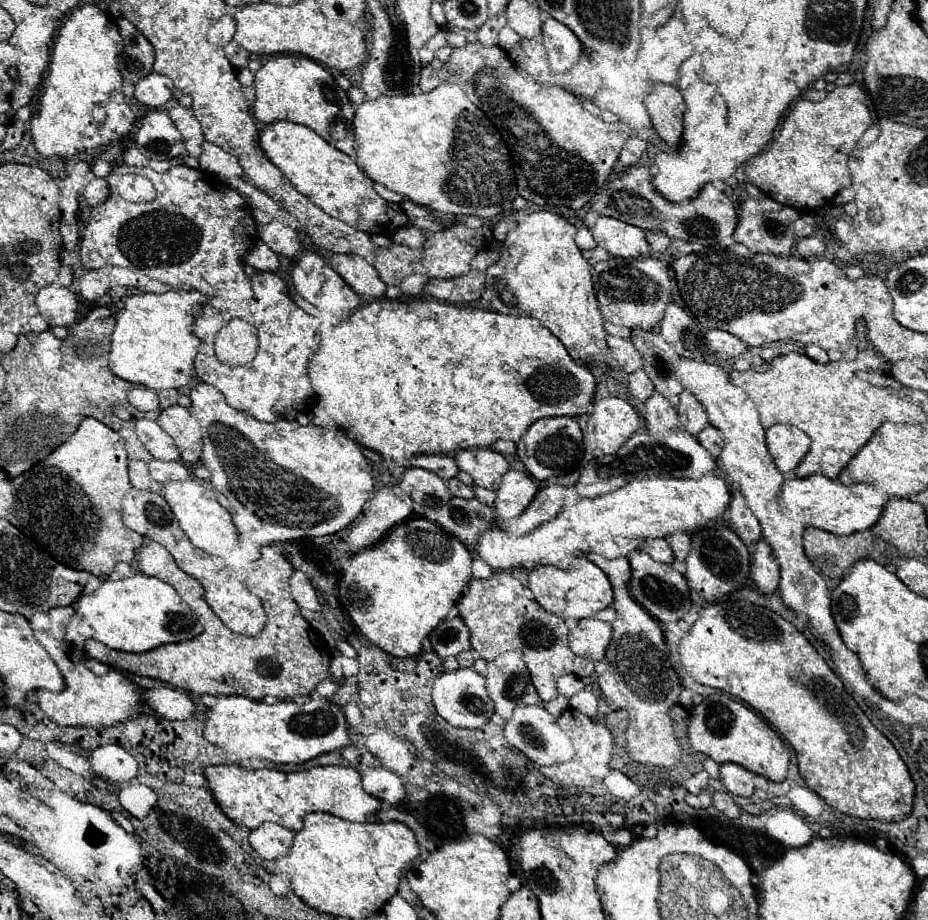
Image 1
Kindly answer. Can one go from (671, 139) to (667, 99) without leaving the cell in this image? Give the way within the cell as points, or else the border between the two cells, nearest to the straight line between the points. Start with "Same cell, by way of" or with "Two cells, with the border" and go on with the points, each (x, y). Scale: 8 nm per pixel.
Same cell, by way of (670, 132), (670, 109)

